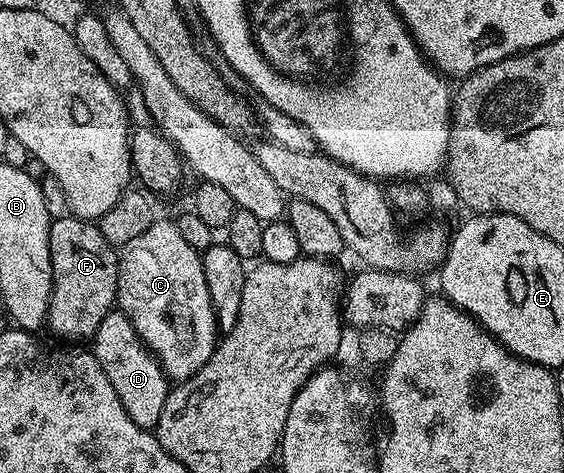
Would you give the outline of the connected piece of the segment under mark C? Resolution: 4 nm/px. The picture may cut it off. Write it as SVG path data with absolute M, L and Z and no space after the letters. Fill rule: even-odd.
M156 220L141 236L129 240L129 244L118 251L119 287L115 293L118 309L123 311L141 336L141 340L155 355L168 379L191 378L209 360L217 345L215 309L209 296L209 284L205 284L205 268L200 251L186 242L185 236L177 232L174 221Z

